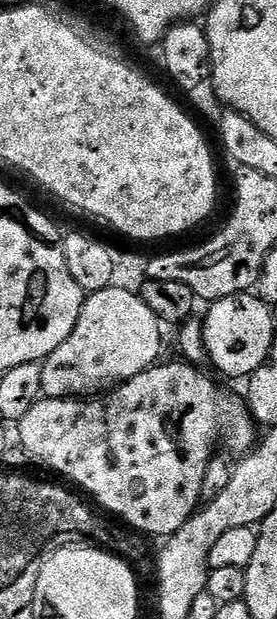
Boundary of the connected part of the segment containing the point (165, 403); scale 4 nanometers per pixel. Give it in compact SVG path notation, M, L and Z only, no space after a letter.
M188 362L180 363L158 363L143 374L131 378L125 384L98 395L96 398L74 398L72 400L42 398L38 400L35 406L31 406L31 410L27 410L27 414L23 414L23 418L16 425L17 436L21 439L22 446L39 463L46 464L51 471L58 472L59 475L66 476L69 480L74 480L82 488L82 490L80 489L82 493L90 492L107 511L114 512L117 516L122 516L131 527L138 528L141 532L150 532L153 536L161 536L160 538L168 537L175 530L179 530L179 526L186 524L194 512L198 511L199 505L202 503L201 487L203 486L203 474L207 470L210 460L214 459L215 456L213 447L220 440L225 440L226 446L231 451L237 452L236 454L245 454L254 447L255 441L259 436L259 432L256 432L258 429L255 427L255 421L249 415L249 409L243 403L242 397L240 400L239 397L232 396L229 392L224 392L211 377L204 376L201 370L198 370L194 365Z

